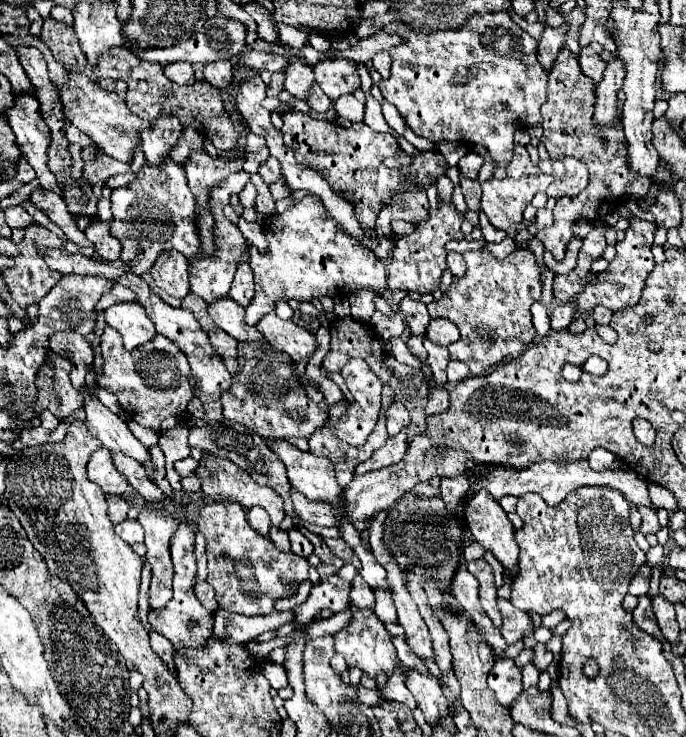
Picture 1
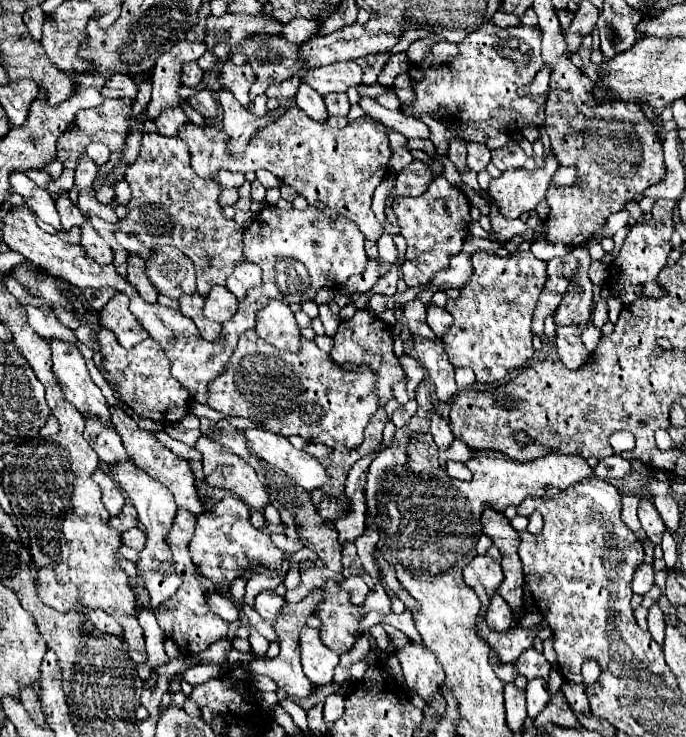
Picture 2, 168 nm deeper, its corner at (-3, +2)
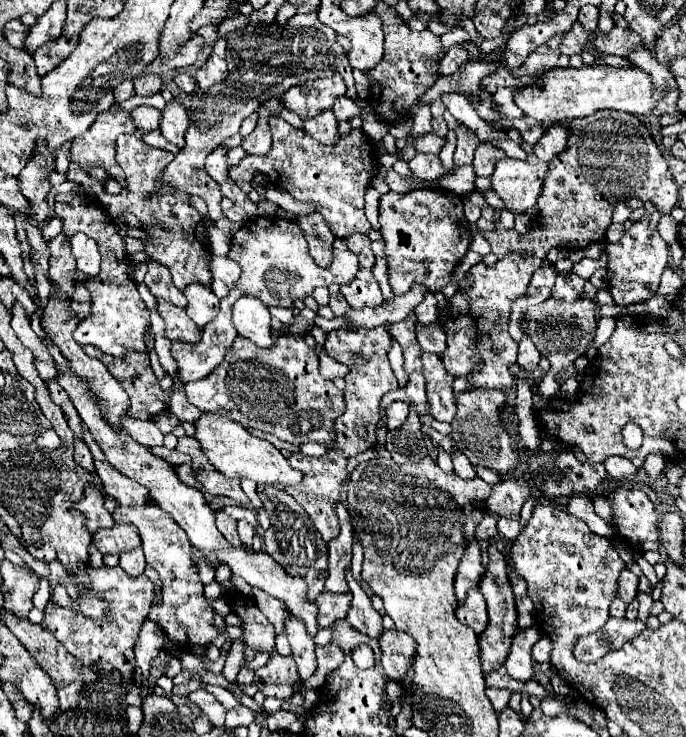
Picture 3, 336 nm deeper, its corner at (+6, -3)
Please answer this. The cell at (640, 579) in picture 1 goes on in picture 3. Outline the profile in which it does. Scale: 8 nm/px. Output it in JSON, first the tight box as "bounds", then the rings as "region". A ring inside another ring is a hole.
{"bounds":[617,569,639,603],"region":[[[623,569],[619,577],[619,591],[617,591],[619,599],[623,599],[625,603],[631,603],[633,597],[637,595],[637,585],[639,585],[639,579],[629,569]]]}

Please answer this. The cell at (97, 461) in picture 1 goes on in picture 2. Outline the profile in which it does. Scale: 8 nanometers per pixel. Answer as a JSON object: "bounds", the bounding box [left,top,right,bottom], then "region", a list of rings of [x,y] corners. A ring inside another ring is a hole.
{"bounds":[94,470,126,516],"region":[[[96,470],[94,480],[102,488],[102,502],[104,502],[106,510],[110,512],[110,516],[118,516],[122,512],[124,502],[126,502],[124,494],[120,494],[120,488],[116,486],[116,482],[112,482],[112,478],[108,478],[106,470]]]}

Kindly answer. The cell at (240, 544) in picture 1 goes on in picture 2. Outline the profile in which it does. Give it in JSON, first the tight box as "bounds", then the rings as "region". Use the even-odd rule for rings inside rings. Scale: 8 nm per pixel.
{"bounds":[188,496,284,586],"region":[[[226,496],[212,508],[212,512],[206,512],[198,518],[196,532],[188,544],[188,550],[198,572],[212,580],[216,586],[228,586],[238,576],[248,574],[252,564],[278,568],[284,560],[284,552],[274,546],[270,534],[250,526],[250,508],[234,496]]]}

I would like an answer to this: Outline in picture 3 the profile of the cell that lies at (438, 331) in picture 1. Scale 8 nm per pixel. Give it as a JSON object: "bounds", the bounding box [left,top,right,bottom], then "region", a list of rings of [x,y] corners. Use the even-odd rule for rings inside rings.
{"bounds":[415,293,437,325],"region":[[[433,293],[425,295],[425,299],[415,307],[415,315],[417,315],[417,321],[423,325],[437,321],[437,301],[435,301]]]}

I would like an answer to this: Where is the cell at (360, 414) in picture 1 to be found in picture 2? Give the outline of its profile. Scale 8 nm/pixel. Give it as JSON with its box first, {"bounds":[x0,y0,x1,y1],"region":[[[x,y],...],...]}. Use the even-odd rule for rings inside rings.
{"bounds":[208,330,376,452],"region":[[[248,330],[240,336],[238,348],[226,362],[224,372],[208,382],[208,406],[224,416],[242,416],[254,422],[262,422],[266,430],[286,438],[298,434],[308,442],[322,442],[328,448],[348,452],[362,444],[364,426],[376,412],[374,390],[376,378],[372,378],[372,370],[368,370],[368,366],[360,366],[358,372],[346,372],[334,364],[330,354],[322,352],[314,340],[300,338],[298,352],[284,352],[264,342],[254,330]]]}

